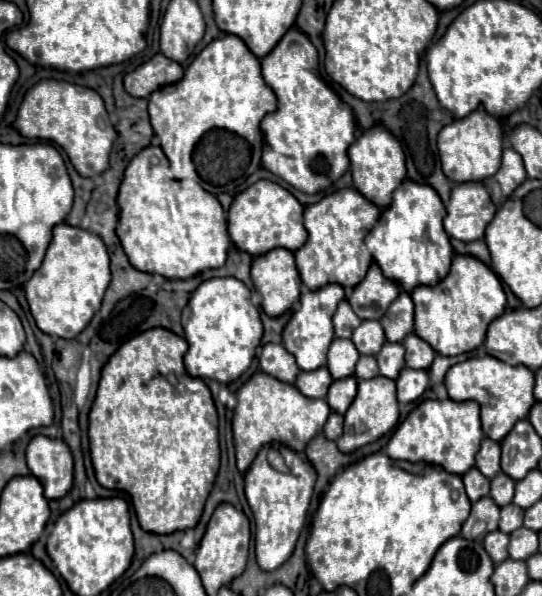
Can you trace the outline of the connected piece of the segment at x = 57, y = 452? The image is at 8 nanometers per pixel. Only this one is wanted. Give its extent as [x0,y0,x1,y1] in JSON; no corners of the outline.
[27,436,74,498]

